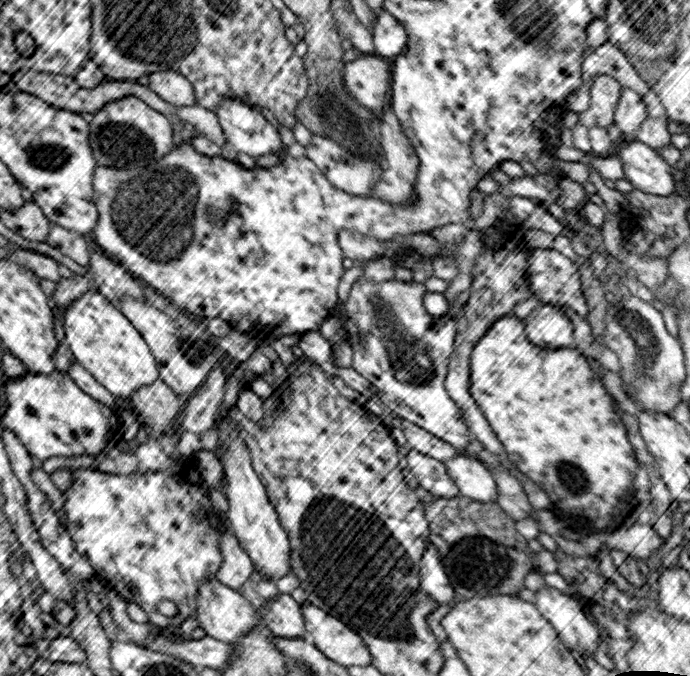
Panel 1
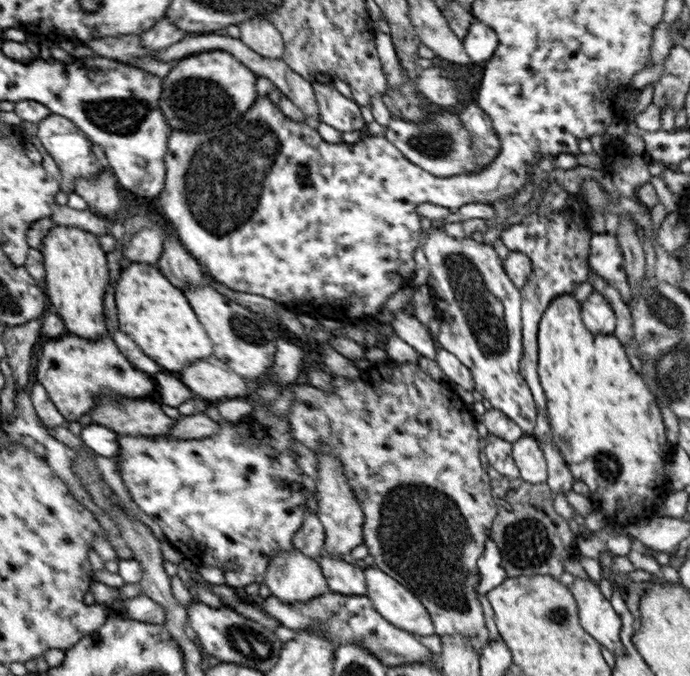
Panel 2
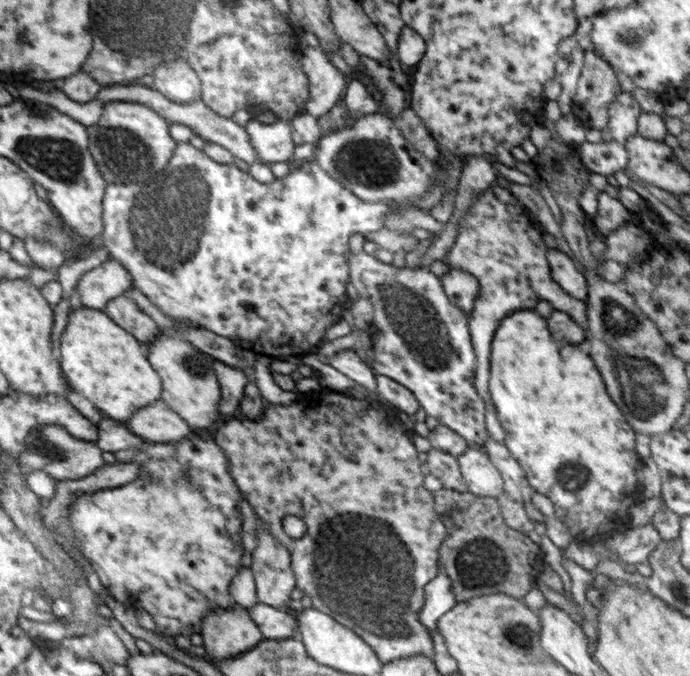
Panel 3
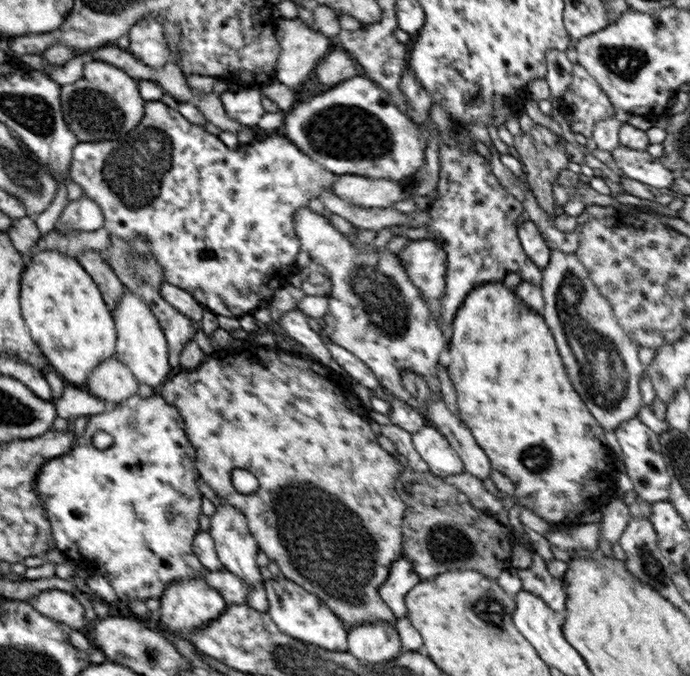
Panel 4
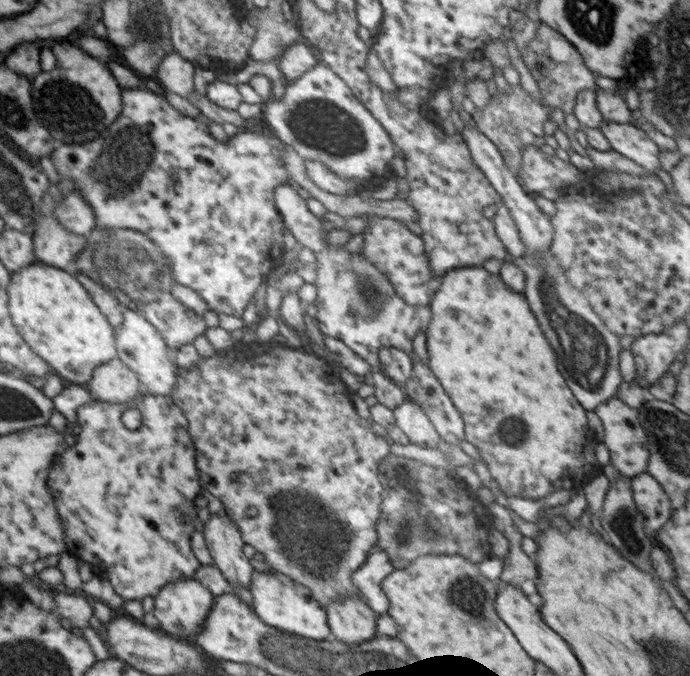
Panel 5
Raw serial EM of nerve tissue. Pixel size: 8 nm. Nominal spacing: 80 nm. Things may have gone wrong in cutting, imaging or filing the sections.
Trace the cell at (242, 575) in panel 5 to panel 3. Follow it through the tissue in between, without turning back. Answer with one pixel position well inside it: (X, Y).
(272, 565)

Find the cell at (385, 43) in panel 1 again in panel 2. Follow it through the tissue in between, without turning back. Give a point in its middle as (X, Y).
(480, 43)

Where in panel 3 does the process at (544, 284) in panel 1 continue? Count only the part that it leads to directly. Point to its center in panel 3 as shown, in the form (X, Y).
(563, 269)

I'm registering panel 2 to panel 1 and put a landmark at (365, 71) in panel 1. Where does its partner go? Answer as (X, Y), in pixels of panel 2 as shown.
(449, 75)

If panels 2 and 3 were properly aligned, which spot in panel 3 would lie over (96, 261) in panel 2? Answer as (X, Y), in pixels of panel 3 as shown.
(37, 309)

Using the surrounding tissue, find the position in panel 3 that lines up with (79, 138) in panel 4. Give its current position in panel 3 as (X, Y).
(108, 187)

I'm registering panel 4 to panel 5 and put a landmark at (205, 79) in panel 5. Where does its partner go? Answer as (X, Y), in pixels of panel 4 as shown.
(226, 93)

